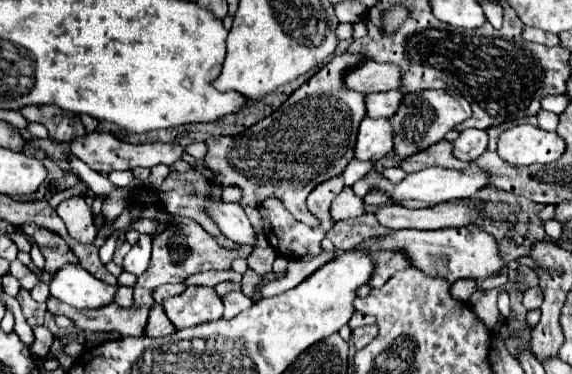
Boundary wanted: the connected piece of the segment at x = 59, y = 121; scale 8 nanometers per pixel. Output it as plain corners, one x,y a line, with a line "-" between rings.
24,106
20,108
22,116
28,122
40,122
48,128
48,132
58,138
60,142
68,142
72,138
84,136
86,130
76,114
64,112
58,106

